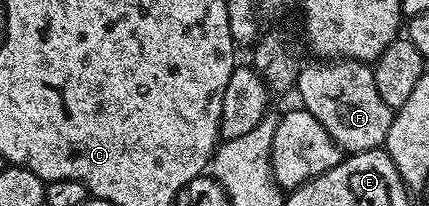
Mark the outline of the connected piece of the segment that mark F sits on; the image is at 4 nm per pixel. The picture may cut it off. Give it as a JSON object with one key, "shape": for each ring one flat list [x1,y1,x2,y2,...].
{"shape":[[353,58,312,60,309,66,301,65,294,90,300,93,299,105,326,128,345,155,378,150,387,143,394,112,382,100,369,63,355,62]]}

